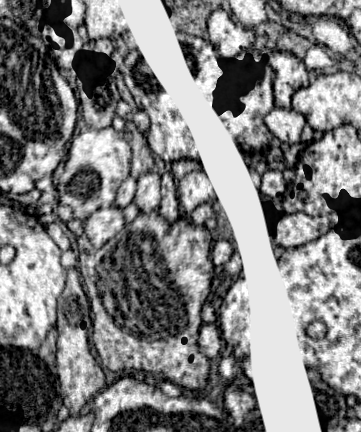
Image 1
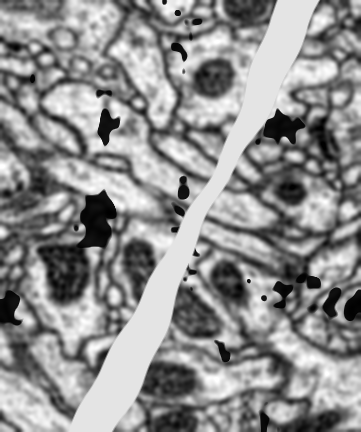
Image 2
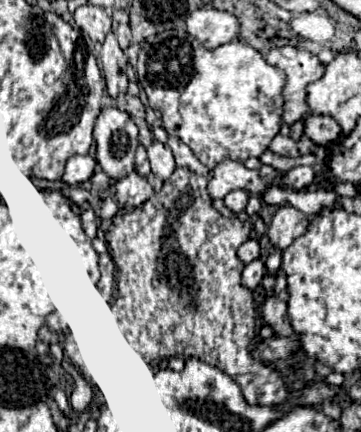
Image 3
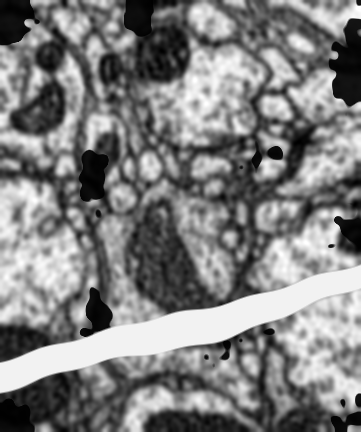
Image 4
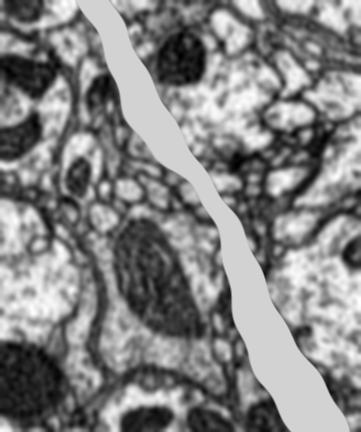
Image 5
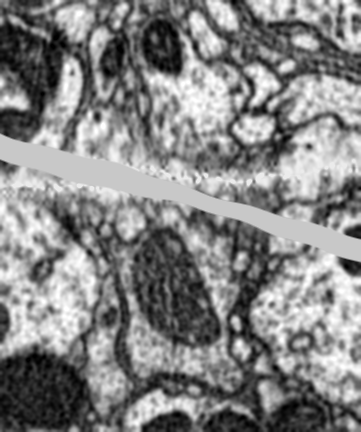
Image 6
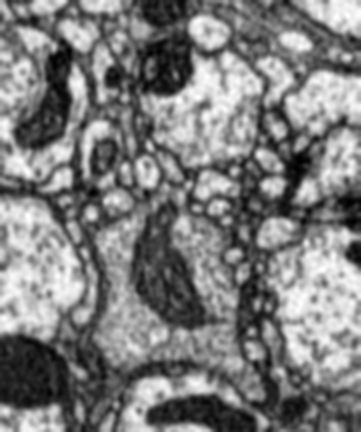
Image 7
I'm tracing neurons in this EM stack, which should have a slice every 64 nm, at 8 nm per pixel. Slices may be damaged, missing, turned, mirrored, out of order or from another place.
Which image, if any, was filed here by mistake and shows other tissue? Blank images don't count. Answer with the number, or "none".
2

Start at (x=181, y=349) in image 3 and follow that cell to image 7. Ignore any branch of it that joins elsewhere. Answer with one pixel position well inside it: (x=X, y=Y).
(x=171, y=298)

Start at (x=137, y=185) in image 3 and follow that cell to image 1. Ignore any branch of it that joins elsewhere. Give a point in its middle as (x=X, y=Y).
(x=104, y=225)

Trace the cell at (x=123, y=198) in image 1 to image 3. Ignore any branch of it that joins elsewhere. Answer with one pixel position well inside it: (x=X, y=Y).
(x=143, y=163)

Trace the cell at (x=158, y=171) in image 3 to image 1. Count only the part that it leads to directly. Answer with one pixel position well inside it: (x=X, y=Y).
(x=148, y=195)

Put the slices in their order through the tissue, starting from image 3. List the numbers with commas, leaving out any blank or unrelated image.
3, 7, 4, 5, 6, 1

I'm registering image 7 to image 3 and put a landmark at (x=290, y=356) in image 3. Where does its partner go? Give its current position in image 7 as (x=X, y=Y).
(x=276, y=364)

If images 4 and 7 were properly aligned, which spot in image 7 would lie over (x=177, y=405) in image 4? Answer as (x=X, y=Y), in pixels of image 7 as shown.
(x=173, y=393)

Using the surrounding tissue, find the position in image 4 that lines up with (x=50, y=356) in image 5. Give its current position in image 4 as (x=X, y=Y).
(x=55, y=338)

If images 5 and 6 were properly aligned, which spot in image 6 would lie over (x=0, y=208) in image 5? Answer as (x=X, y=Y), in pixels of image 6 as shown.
(x=19, y=213)

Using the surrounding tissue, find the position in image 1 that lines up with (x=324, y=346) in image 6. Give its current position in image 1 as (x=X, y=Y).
(x=335, y=335)

